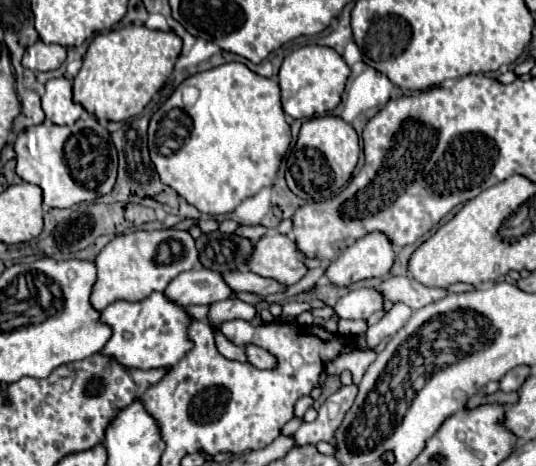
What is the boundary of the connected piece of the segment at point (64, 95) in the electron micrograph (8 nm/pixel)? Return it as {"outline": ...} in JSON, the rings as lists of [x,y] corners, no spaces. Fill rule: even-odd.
{"outline":[[[66,77],[50,79],[46,83],[46,93],[42,95],[42,109],[46,119],[56,125],[72,125],[82,115],[82,105],[72,99],[72,81]]]}

